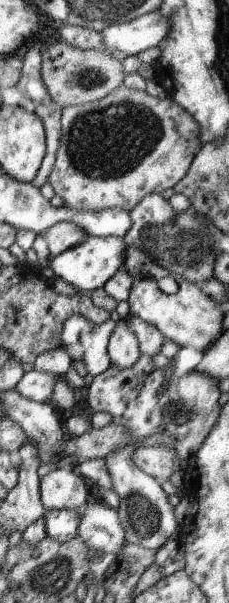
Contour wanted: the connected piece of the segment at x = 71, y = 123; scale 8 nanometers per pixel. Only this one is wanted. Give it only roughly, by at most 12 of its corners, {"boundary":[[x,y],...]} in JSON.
{"boundary":[[121,85],[60,109],[62,206],[129,211],[172,189],[197,125]]}

